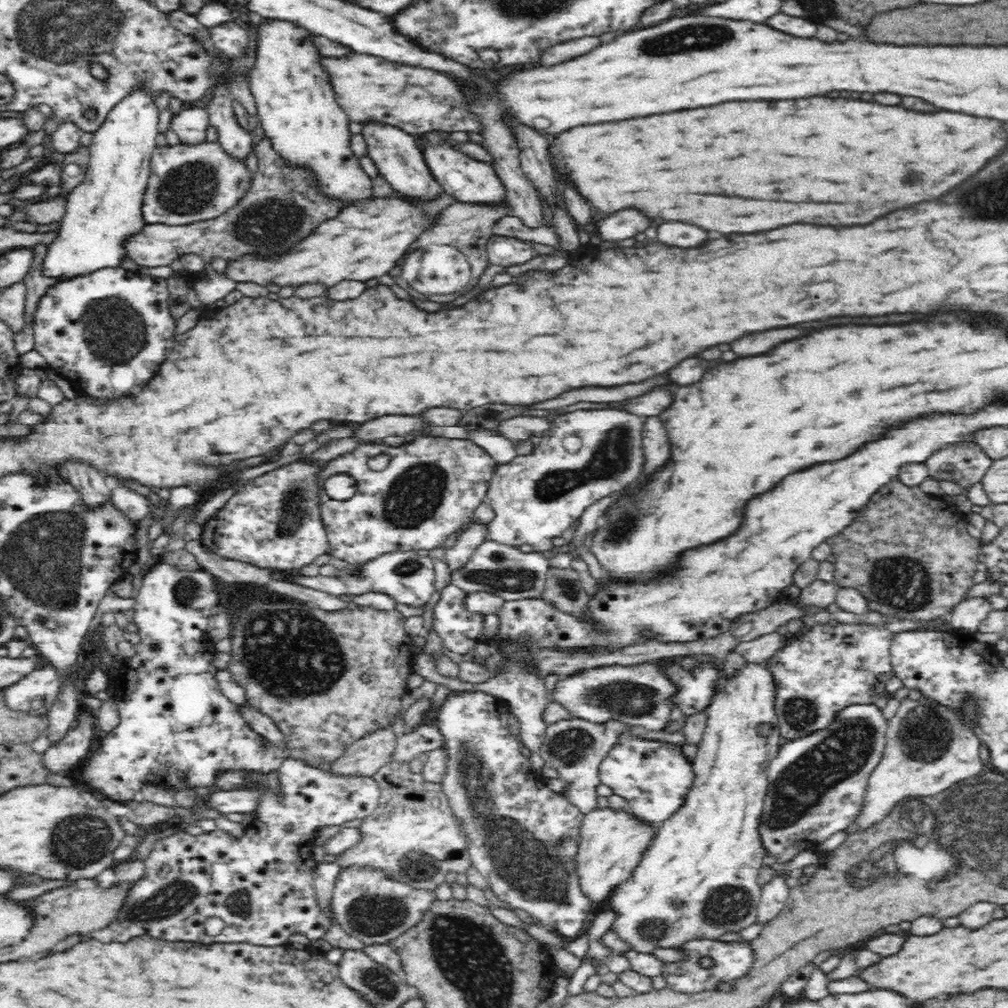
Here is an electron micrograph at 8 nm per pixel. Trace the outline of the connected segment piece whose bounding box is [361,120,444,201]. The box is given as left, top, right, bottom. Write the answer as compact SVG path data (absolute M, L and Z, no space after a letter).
M366 120L361 123L361 135L367 144L366 155L374 160L379 174L388 181L397 194L404 198L424 201L438 198L444 192L423 160L417 136L408 133L402 127L386 122Z

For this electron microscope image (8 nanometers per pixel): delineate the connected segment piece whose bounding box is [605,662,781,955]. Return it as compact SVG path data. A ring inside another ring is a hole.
M768 662L761 664L749 663L738 675L732 676L725 680L722 690L714 696L711 703L706 708L708 713L708 720L706 720L706 728L702 738L697 745L696 758L693 761L694 778L692 786L686 795L684 804L680 806L678 812L670 815L666 820L660 822L657 828L657 834L654 836L650 848L646 850L645 854L638 864L637 868L624 882L616 886L615 890L610 894L609 899L605 901L605 906L616 914L614 923L611 924L614 934L626 942L630 946L630 950L641 952L642 954L653 955L656 950L666 950L666 948L680 949L684 948L688 942L692 940L720 940L724 934L738 934L744 928L752 926L757 923L757 908L760 902L763 886L758 884L758 876L764 866L764 858L766 858L766 847L762 842L762 835L760 835L760 818L764 813L765 798L768 788L768 774L767 769L770 761L776 758L780 748L780 736L778 736L778 718L774 714L774 682L772 682L772 675L768 672Z

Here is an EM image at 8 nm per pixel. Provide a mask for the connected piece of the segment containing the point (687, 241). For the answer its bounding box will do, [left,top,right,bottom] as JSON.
[656,222,708,246]

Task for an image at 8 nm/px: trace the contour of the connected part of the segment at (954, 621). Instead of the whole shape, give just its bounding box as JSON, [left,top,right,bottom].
[950,598,992,634]

